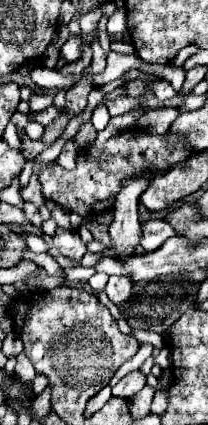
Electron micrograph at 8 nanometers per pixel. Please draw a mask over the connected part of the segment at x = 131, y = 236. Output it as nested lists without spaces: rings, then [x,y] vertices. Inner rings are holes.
[[[133,176],[133,180],[125,180],[117,200],[113,204],[115,220],[109,226],[109,236],[113,240],[113,248],[107,248],[103,254],[85,254],[81,258],[81,266],[95,266],[101,256],[119,256],[127,258],[133,254],[133,248],[141,240],[141,224],[137,216],[137,206],[141,194],[147,190],[153,176]]]

